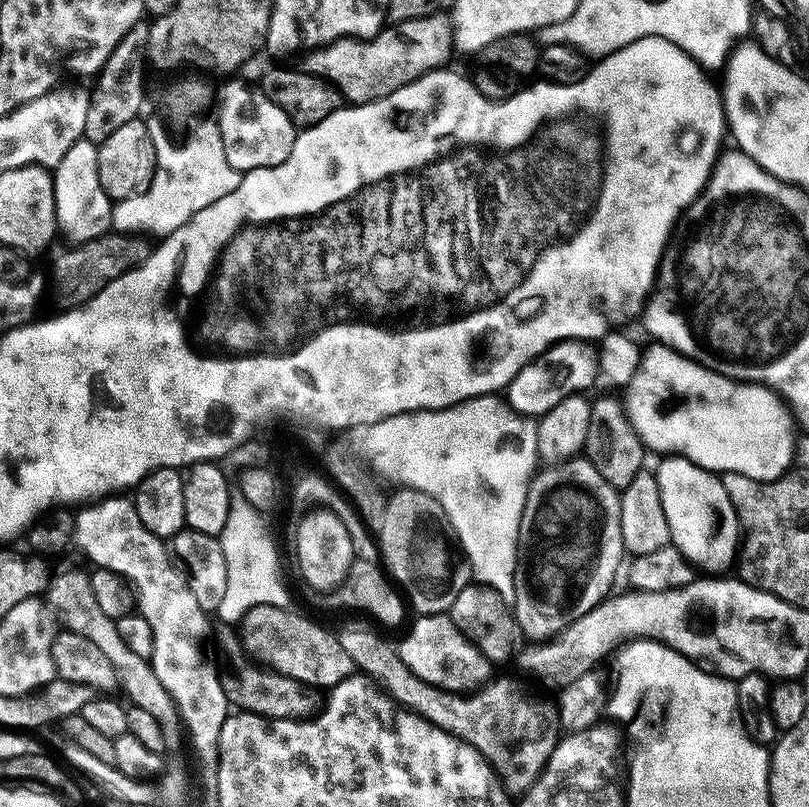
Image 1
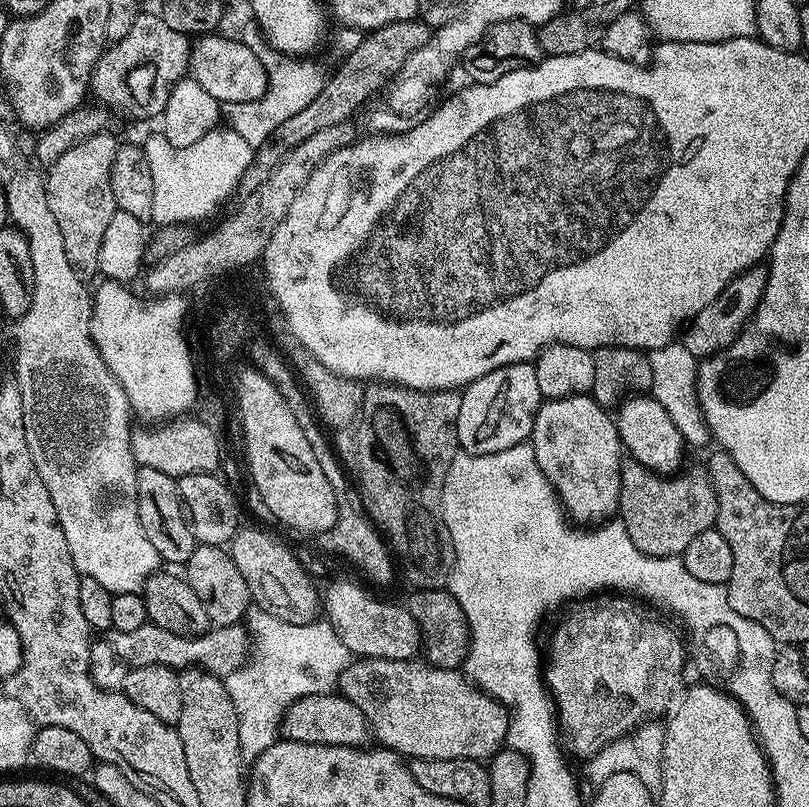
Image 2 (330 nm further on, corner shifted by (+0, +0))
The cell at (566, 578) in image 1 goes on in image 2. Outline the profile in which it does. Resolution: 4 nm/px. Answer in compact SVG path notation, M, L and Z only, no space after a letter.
M591 395L544 400L534 418L530 443L542 474L560 499L560 506L577 525L599 526L615 517L620 507L622 445L613 413Z

